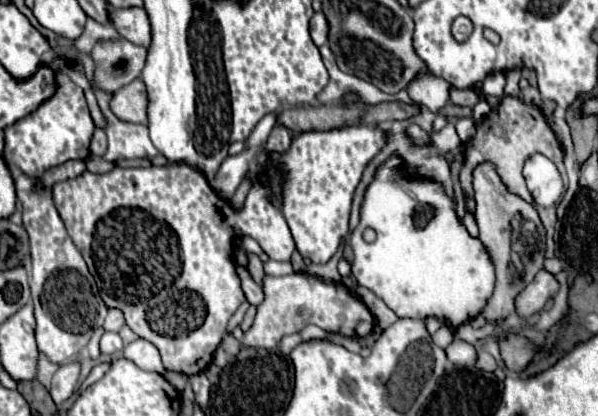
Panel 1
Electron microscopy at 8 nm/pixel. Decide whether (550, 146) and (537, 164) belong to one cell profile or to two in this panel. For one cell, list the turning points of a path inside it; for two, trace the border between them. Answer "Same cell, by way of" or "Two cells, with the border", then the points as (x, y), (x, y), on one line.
Two cells, with the border (532, 203), (531, 193), (527, 190), (523, 176), (524, 163), (528, 157), (531, 157), (531, 154), (542, 154), (551, 159), (557, 165), (565, 184)

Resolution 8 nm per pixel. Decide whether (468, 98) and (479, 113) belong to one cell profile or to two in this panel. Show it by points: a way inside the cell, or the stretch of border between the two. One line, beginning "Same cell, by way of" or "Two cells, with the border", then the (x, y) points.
Two cells, with the border (473, 108), (479, 101), (478, 94), (475, 92), (474, 89)

